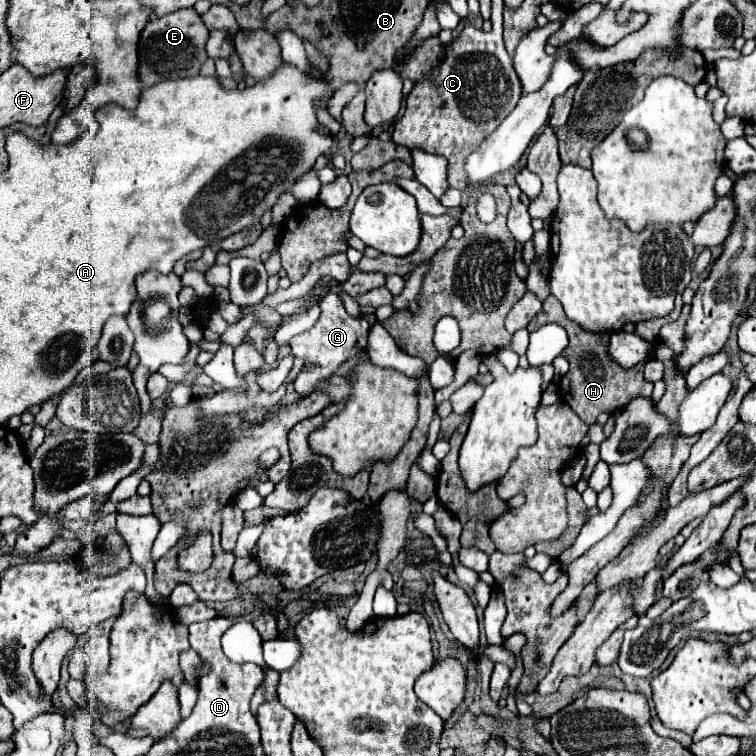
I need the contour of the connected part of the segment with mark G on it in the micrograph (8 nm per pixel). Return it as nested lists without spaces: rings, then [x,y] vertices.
[[[328,292],[322,302],[320,302],[320,318],[318,322],[304,334],[298,334],[290,340],[290,348],[292,352],[304,360],[304,366],[300,370],[300,374],[294,380],[295,391],[304,398],[308,394],[312,394],[320,384],[324,384],[348,358],[360,354],[366,350],[368,344],[368,322],[364,318],[352,318],[340,296],[334,296],[334,292]]]

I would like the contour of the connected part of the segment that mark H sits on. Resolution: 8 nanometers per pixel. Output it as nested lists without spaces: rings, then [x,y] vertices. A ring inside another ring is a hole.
[[[548,296],[544,300],[544,308],[542,312],[530,320],[528,330],[534,332],[538,330],[538,324],[550,324],[556,322],[560,324],[570,338],[570,344],[566,348],[566,358],[570,362],[570,370],[568,374],[562,378],[562,388],[560,388],[560,398],[586,422],[586,424],[594,424],[598,420],[598,416],[602,412],[616,412],[620,410],[620,406],[628,404],[628,400],[632,400],[632,396],[650,396],[652,394],[652,382],[648,382],[642,376],[642,366],[636,366],[632,370],[624,370],[618,364],[612,364],[612,360],[608,360],[608,334],[590,334],[584,332],[584,328],[572,324],[572,320],[568,320],[564,316],[562,304],[554,298]]]

